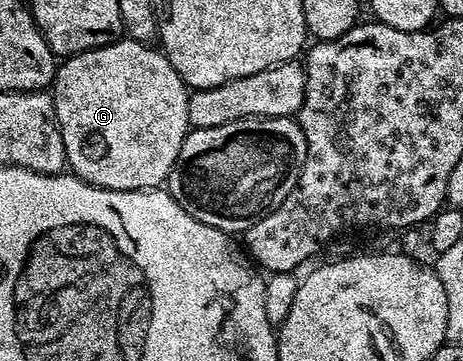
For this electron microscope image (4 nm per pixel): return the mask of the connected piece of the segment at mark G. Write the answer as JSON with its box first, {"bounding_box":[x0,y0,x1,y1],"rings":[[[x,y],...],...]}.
{"bounding_box":[52,39,192,193],"rings":[[[119,39],[111,45],[105,45],[99,49],[89,49],[83,53],[76,53],[65,58],[54,70],[52,96],[56,107],[56,115],[58,116],[58,125],[62,129],[66,164],[69,172],[73,176],[79,177],[80,180],[101,189],[136,193],[159,188],[169,178],[172,167],[180,155],[180,147],[192,128],[188,119],[188,99],[190,98],[188,87],[180,79],[180,75],[172,67],[172,63],[166,58],[166,54],[155,48],[153,44],[142,45],[139,41]]]}

